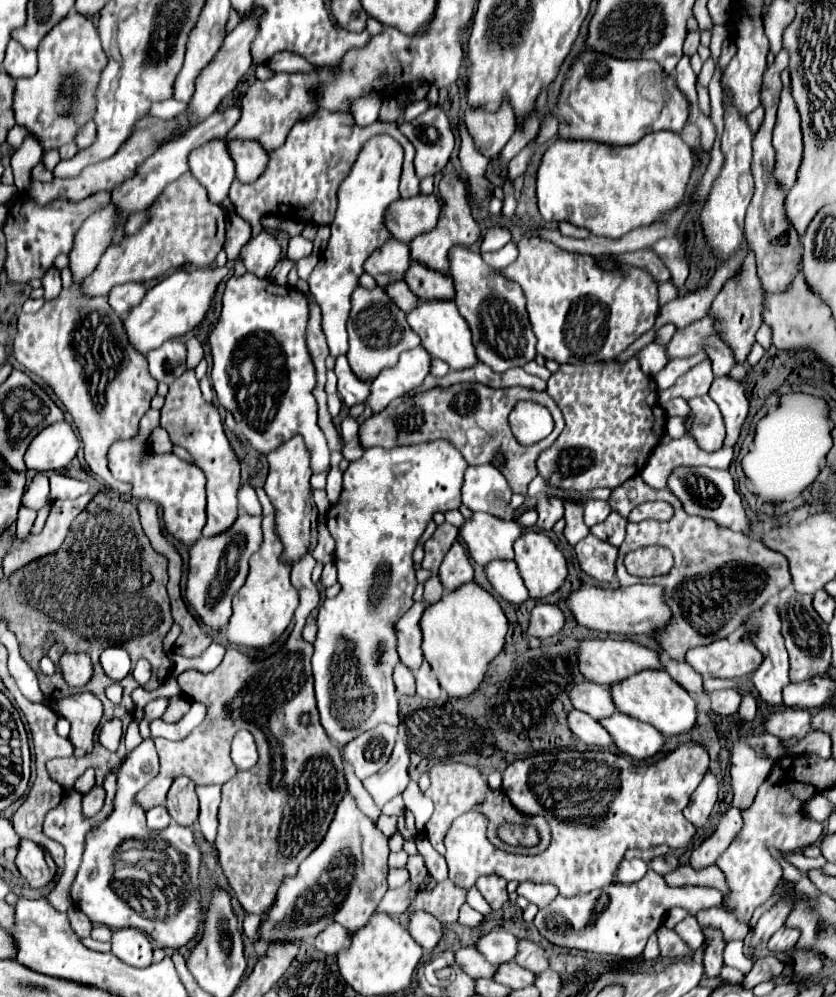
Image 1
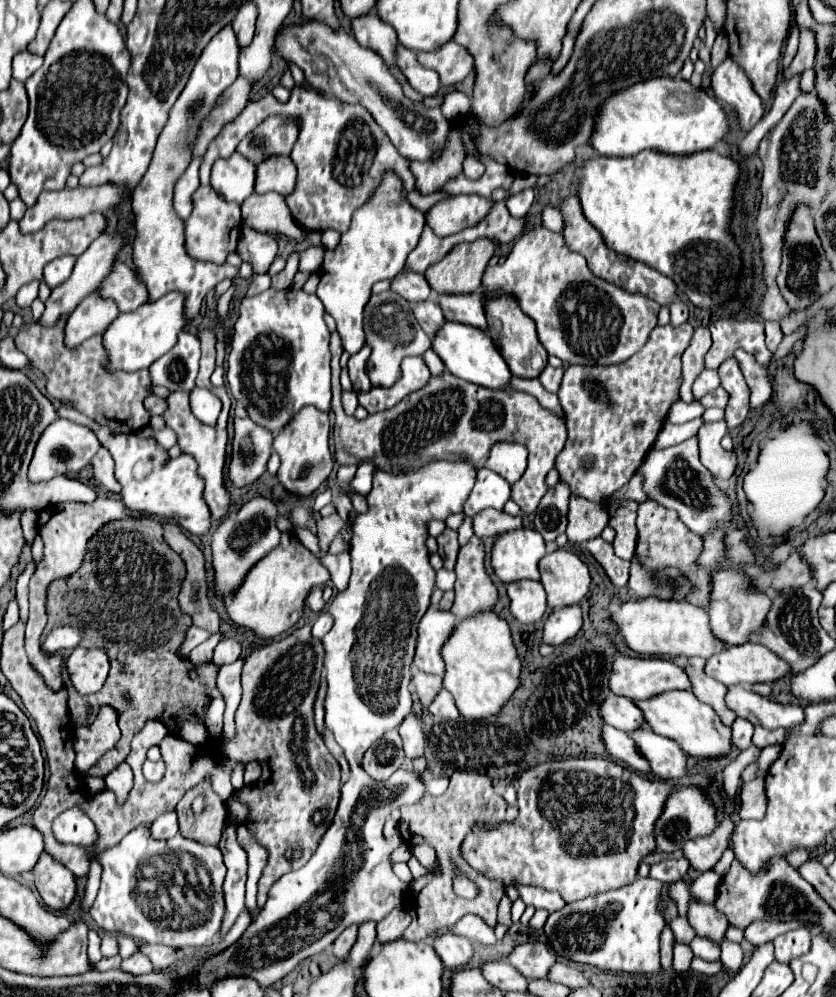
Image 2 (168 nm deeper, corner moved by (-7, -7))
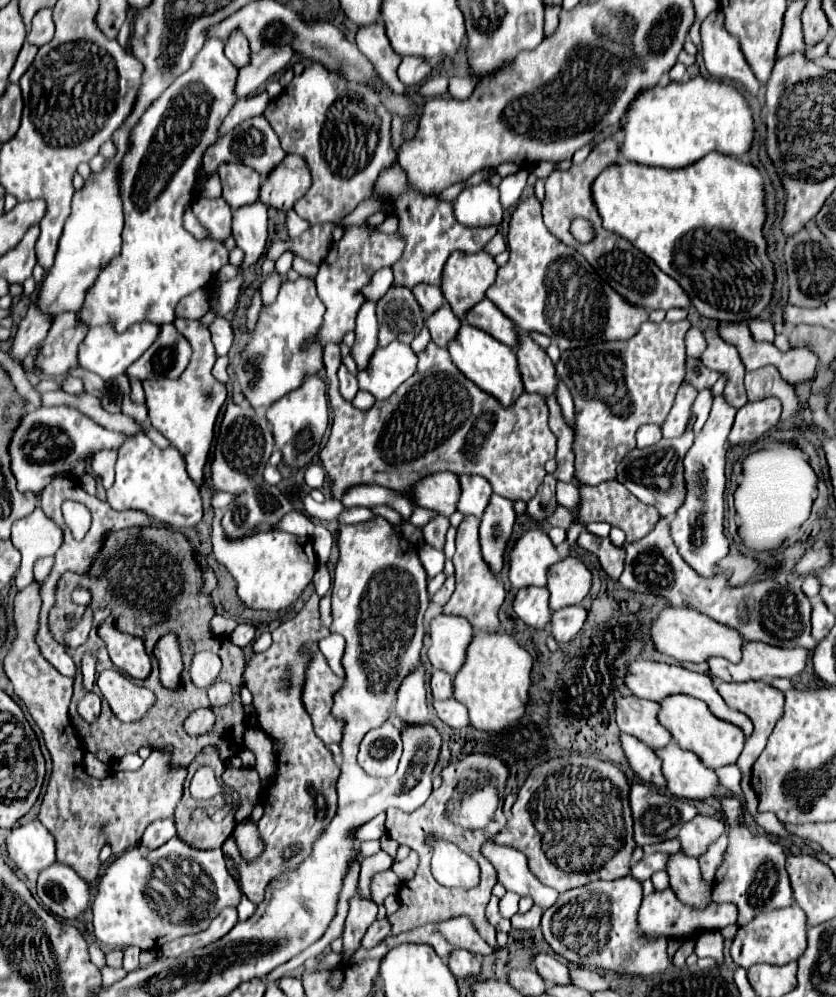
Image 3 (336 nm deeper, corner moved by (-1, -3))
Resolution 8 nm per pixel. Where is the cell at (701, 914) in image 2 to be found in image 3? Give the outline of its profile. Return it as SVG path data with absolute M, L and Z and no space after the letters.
M683 852L671 854L667 874L671 888L685 904L693 904L697 908L703 908L703 904L707 904L711 890L707 888L709 884L705 884L705 880L701 878L699 864L693 856L685 856Z

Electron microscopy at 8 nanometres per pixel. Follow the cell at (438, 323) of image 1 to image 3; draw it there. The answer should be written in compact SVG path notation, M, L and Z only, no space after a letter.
M463 324L459 328L457 338L453 340L453 344L449 344L449 354L451 354L451 360L457 364L457 368L471 382L475 382L483 392L497 398L501 402L501 406L511 406L525 390L515 352L509 346L497 342L493 336L489 336L487 332L475 328L475 326Z

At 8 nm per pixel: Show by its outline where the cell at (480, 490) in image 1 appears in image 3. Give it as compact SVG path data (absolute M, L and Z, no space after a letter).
M459 476L459 484L461 484L461 498L457 510L461 514L473 514L481 518L493 492L491 484L481 476Z

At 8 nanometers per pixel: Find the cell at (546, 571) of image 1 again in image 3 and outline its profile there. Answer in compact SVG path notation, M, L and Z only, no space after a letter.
M565 558L549 570L551 610L579 604L591 590L591 572L579 558Z

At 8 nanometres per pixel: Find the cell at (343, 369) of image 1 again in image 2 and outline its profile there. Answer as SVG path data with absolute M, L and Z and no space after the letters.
M365 344L357 354L353 354L349 358L349 378L353 382L353 390L359 394L359 392L369 392L371 390L371 382L365 374L365 362L371 354L371 348Z

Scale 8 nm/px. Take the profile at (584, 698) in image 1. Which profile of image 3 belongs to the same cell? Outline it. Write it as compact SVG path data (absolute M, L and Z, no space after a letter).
M637 696L621 698L615 704L615 716L621 732L635 736L653 750L665 748L665 744L673 740L673 736L669 736L669 730L657 720L659 710L659 702L641 700Z

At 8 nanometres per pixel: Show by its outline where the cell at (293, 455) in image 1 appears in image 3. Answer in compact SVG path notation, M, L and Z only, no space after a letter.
M305 376L305 384L301 384L301 388L285 394L281 400L277 400L277 404L271 404L271 408L267 408L267 420L273 426L275 444L283 454L283 462L299 468L307 466L319 452L323 434L329 424L329 400L321 376Z

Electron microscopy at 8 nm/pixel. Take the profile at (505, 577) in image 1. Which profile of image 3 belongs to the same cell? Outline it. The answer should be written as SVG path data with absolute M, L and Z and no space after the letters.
M523 588L517 592L515 596L515 604L513 610L517 612L517 616L539 630L549 628L549 620L551 620L551 610L549 610L549 592L547 588Z

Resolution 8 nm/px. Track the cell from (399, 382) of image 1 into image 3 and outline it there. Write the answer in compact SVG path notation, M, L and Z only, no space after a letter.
M391 342L389 346L385 348L377 348L373 352L373 358L369 360L367 368L357 372L357 378L359 378L359 390L367 390L371 392L377 400L385 400L389 398L407 378L411 378L417 370L417 356L415 352L411 350L409 344L401 344L401 342Z

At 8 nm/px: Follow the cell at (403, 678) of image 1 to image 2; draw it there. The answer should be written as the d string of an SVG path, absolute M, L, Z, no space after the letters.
M415 672L413 674L413 686L417 690L417 696L419 696L421 704L427 708L431 704L431 700L435 698L435 694L441 690L441 676Z

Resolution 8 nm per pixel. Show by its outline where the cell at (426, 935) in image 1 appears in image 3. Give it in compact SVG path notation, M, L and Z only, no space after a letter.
M457 950L449 958L449 968L457 978L467 978L467 976L477 976L481 972L481 964L475 954L467 950Z

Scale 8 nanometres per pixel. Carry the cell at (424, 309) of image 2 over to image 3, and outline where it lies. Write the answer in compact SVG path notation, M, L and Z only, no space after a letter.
M445 304L441 310L437 310L433 316L425 320L431 338L437 346L449 346L449 342L457 336L457 328L461 326L461 320L453 314L449 304Z

